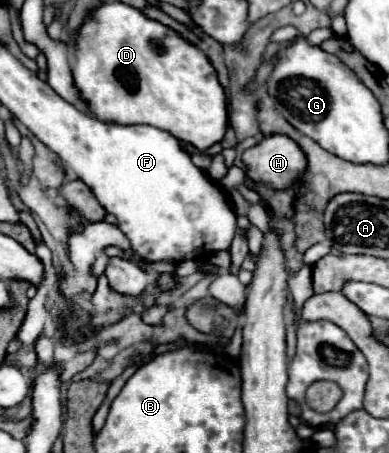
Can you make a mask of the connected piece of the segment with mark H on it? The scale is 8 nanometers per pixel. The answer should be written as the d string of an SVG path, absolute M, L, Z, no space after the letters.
M273 134L249 148L243 154L243 162L251 180L279 190L293 186L307 168L301 146L293 138L281 134Z

